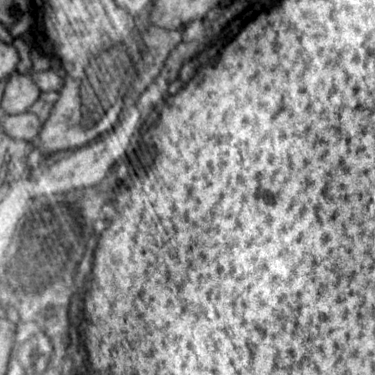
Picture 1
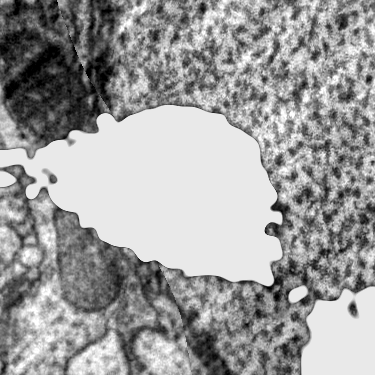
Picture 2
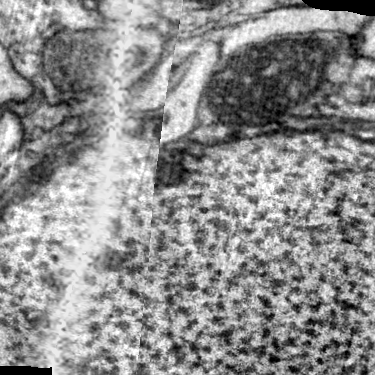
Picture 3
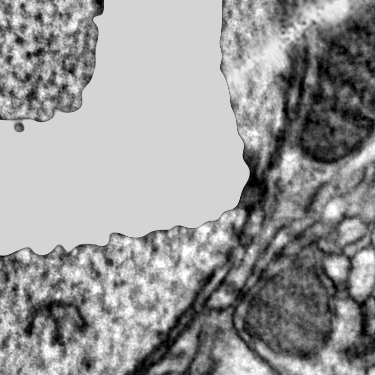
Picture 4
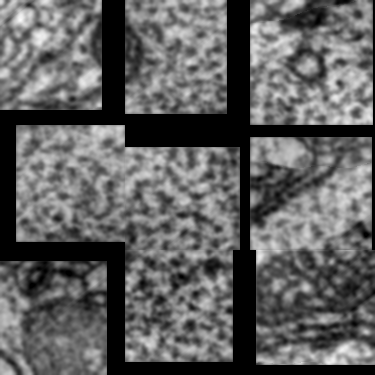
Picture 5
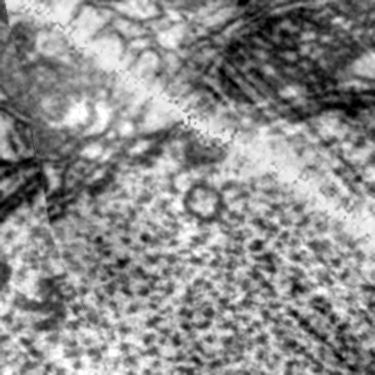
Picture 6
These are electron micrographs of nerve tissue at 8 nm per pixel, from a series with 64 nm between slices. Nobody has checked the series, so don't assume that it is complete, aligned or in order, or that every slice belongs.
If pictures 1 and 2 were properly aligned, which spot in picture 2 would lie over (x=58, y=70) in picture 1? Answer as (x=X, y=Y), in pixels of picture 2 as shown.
(x=37, y=268)

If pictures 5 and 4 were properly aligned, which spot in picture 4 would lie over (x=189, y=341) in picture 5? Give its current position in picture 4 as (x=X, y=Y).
(x=23, y=13)

